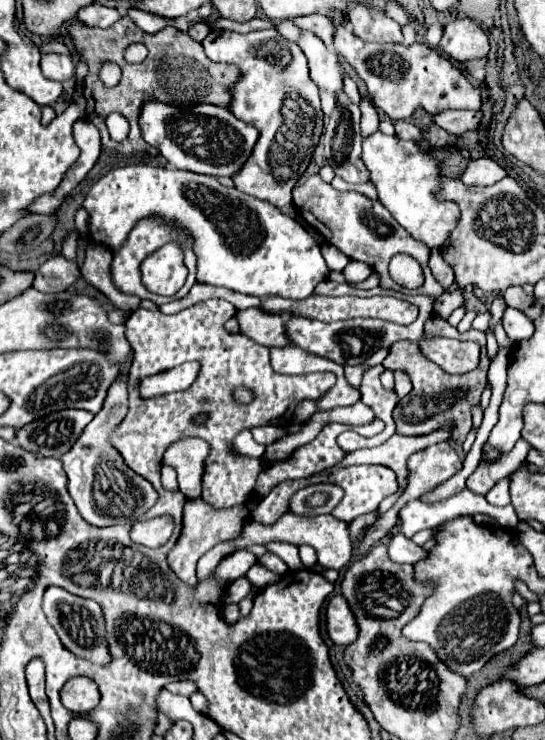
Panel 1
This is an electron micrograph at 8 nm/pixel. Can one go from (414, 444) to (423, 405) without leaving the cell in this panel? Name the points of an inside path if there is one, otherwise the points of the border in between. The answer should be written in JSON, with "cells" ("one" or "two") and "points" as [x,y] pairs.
{"cells":"two","points":[[396,433],[408,436],[421,436],[433,433],[433,431],[442,429],[444,426],[452,426],[453,432],[451,433],[449,441]]}

